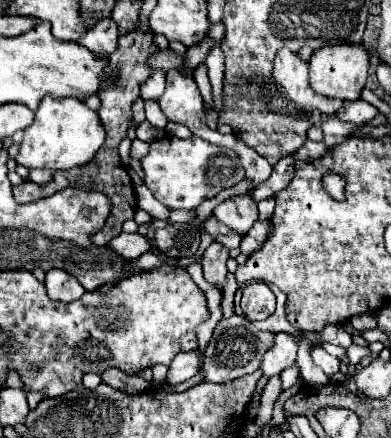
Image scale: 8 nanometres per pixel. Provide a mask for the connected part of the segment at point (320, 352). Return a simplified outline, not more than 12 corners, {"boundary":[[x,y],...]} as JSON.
{"boundary":[[321,346],[311,351],[315,363],[332,377],[340,361],[328,355]]}

